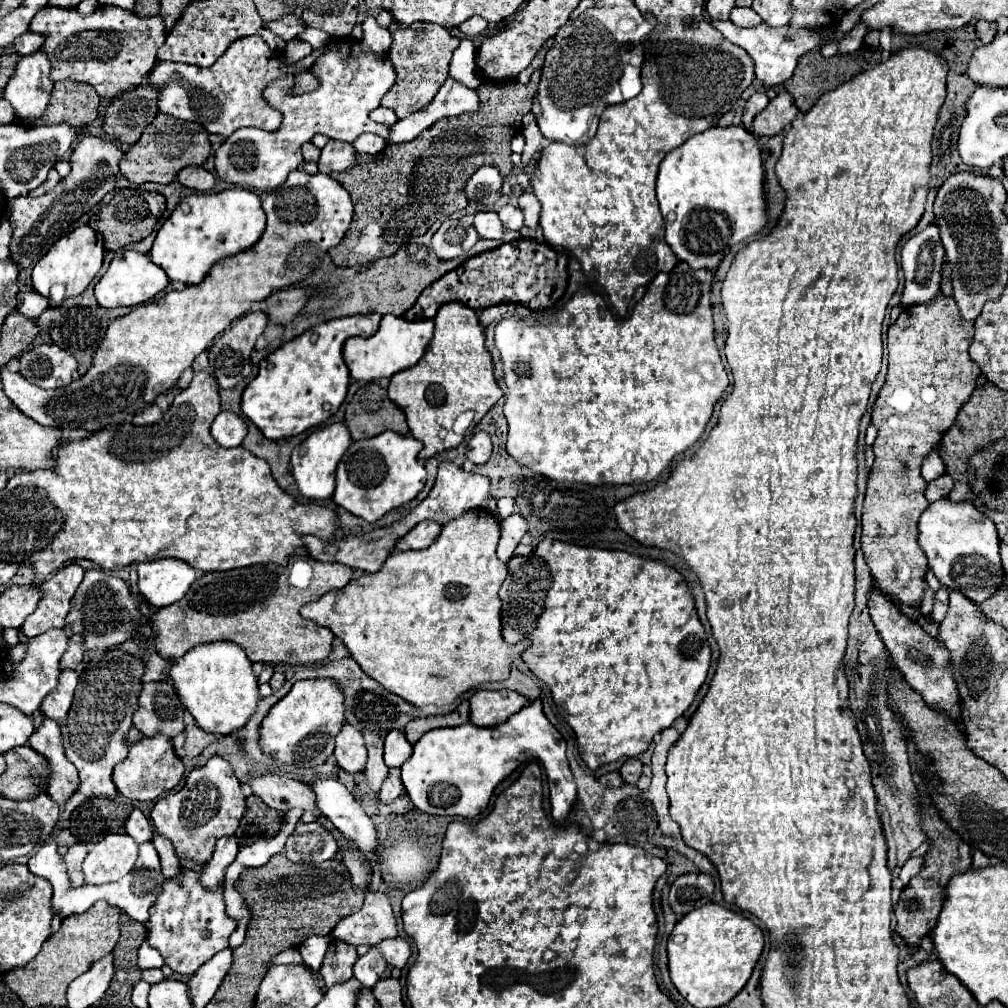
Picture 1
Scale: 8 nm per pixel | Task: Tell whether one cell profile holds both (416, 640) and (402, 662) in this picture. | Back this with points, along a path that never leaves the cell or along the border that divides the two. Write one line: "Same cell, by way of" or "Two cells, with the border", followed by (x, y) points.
Same cell, by way of (412, 650)

